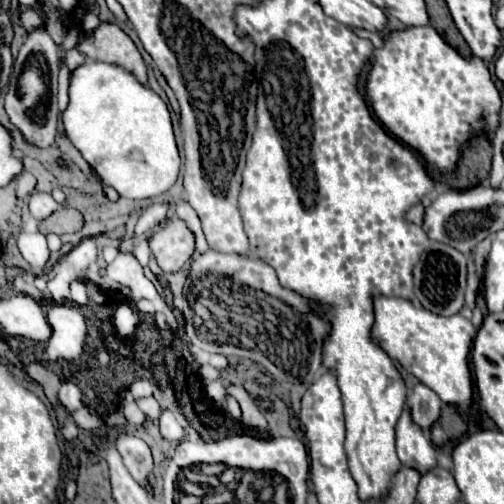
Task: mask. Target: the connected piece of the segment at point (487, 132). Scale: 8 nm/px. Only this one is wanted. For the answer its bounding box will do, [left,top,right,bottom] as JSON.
[364,26,502,176]

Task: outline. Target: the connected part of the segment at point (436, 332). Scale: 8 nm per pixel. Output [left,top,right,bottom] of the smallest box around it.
[372,296,476,404]

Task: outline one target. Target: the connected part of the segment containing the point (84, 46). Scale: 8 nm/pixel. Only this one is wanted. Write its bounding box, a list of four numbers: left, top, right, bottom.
[76,22,148,84]

